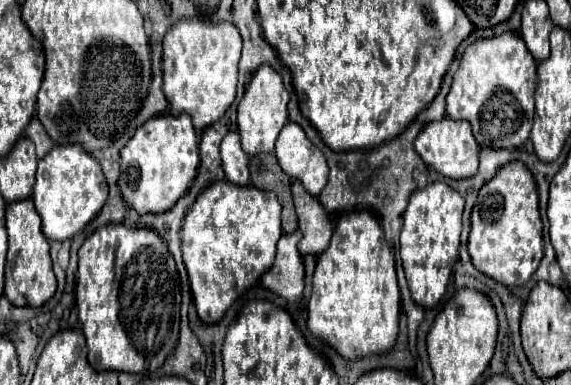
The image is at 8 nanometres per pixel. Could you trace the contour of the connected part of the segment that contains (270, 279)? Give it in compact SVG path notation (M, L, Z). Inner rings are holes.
M300 232L282 234L274 266L262 276L262 286L288 302L300 298L304 290L304 262L298 252Z

